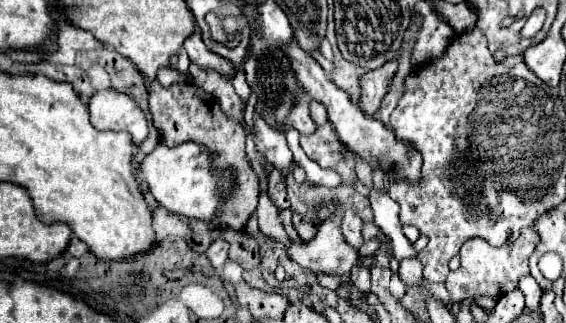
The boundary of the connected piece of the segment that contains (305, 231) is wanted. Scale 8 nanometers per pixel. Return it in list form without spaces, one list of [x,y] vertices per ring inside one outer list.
[[[297,214],[297,223],[294,223],[294,227],[304,241],[310,241],[318,232],[317,225],[305,218],[303,218],[302,222],[302,218],[299,214]]]

